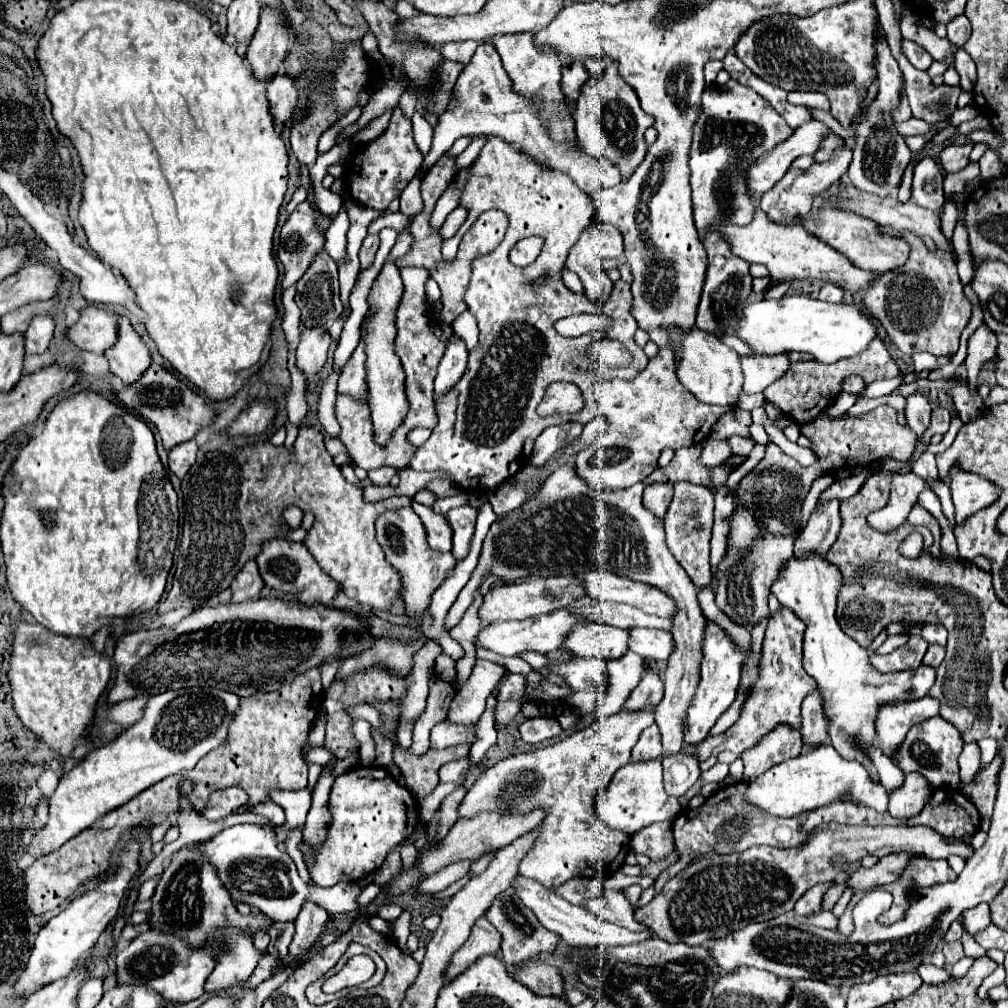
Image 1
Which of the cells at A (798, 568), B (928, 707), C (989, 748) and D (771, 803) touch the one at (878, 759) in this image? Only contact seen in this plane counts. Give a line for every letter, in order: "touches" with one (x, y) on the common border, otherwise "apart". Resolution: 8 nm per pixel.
A: touches (871, 762)
B: touches (883, 750)
C: apart
D: touches (882, 785)

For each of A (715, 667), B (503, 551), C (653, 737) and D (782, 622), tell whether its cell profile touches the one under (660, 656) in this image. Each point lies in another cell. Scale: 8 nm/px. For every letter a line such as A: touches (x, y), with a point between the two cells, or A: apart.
A: apart
B: touches (674, 647)
C: apart
D: apart

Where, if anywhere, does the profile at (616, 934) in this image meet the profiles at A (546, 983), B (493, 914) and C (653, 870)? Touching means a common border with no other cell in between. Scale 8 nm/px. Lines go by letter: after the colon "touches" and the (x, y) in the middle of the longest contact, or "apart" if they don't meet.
A: apart
B: touches (535, 915)
C: apart

